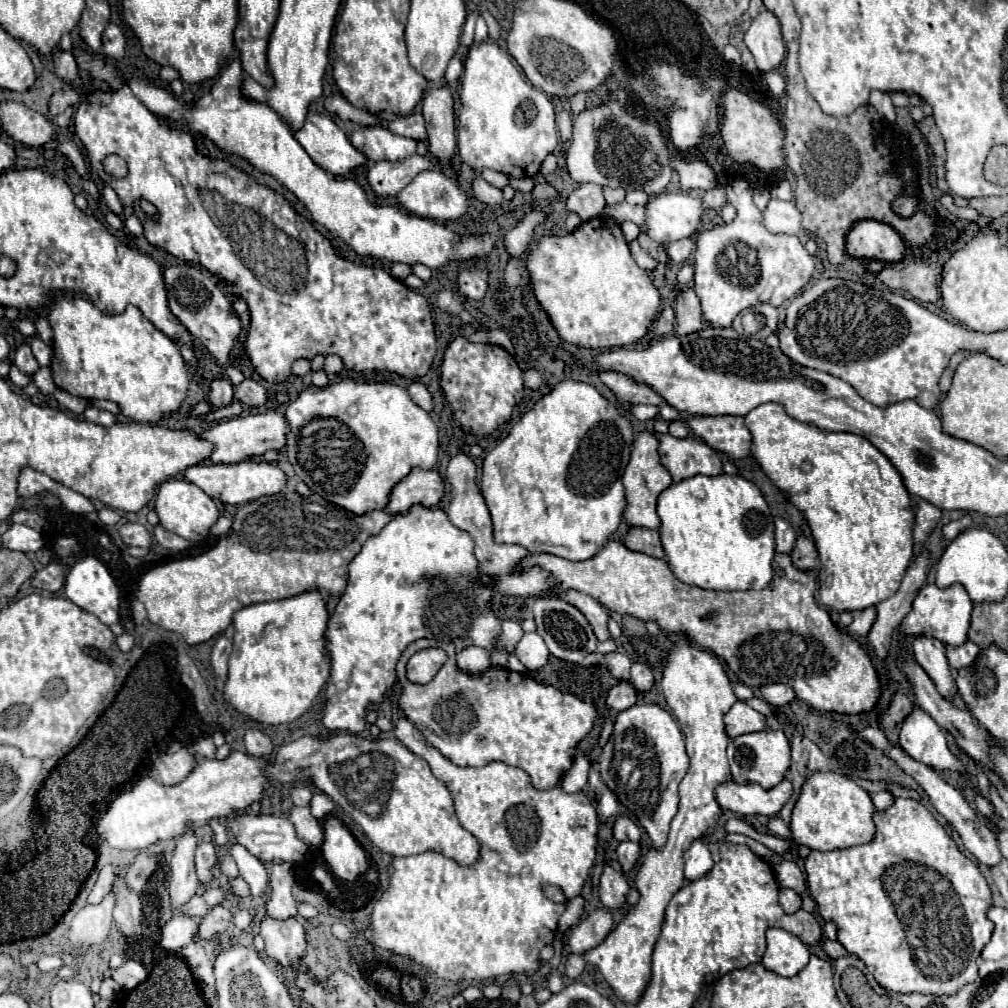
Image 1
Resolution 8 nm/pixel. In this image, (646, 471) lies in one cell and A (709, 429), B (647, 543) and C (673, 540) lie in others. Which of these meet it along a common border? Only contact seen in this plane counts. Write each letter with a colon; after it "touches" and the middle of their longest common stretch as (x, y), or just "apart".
A: apart
B: touches (644, 527)
C: touches (656, 504)

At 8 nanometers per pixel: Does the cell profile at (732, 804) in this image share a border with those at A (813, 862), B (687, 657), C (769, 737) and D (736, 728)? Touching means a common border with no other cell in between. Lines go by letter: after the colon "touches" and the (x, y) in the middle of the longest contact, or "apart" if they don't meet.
A: apart
B: touches (715, 794)
C: touches (759, 784)
D: apart

